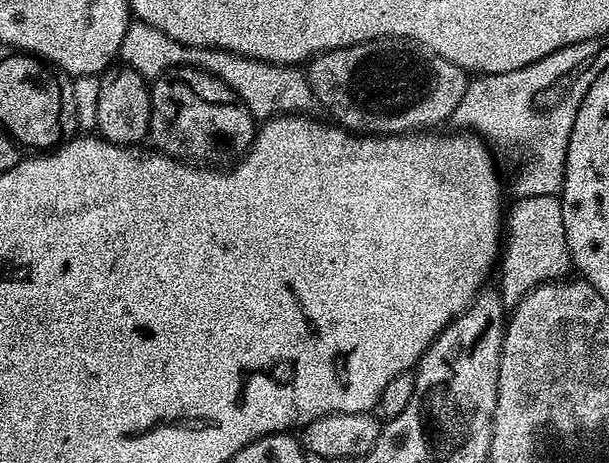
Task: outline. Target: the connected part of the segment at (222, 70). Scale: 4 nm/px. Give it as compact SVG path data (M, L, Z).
M138 20L132 21L131 27L125 32L119 58L122 65L131 67L148 80L159 78L166 70L173 70L176 66L188 66L201 72L209 72L215 78L220 78L229 88L233 88L257 120L277 118L280 114L306 115L310 111L307 109L316 105L315 94L311 91L311 85L308 84L306 73L302 69L246 58L228 50L186 46L165 36L165 32Z

